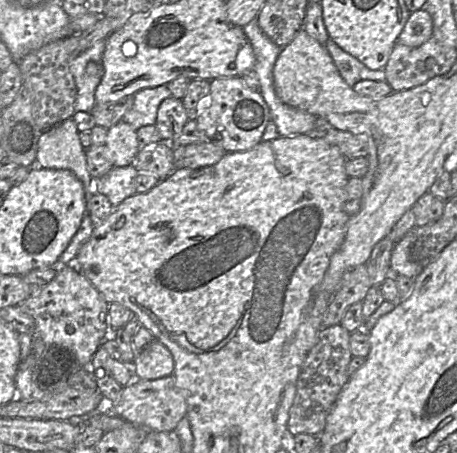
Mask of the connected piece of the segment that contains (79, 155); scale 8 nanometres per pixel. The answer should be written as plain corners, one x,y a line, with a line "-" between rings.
69,118
42,132
38,141
36,160
42,168
70,170
82,182
87,201
87,196
94,193
94,181
87,169
85,150
79,139
78,127
74,120

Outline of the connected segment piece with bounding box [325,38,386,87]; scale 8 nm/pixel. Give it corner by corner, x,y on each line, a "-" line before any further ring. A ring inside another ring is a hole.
330,38
325,43
325,47
341,77
350,87
361,80
386,81
384,69
369,69
357,58
342,50

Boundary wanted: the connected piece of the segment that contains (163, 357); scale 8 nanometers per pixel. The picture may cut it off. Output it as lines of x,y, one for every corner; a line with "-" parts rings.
154,340
137,353
134,374
139,380
155,380
173,375
174,360
170,351

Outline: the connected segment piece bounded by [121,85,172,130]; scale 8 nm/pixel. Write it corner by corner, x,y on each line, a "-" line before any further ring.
167,85
142,89
133,95
133,104
121,121
135,130
142,126
155,125
161,102
171,96

